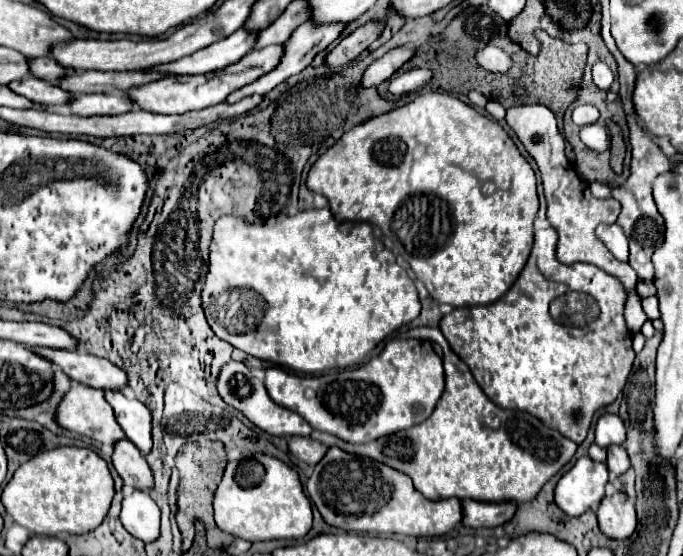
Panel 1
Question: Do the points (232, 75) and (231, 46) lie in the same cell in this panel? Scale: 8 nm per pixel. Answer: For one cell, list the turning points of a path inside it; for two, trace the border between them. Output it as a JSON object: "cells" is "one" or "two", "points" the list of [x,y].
{"cells":"two","points":[[166,75],[199,75],[216,72],[231,64],[235,64],[235,62],[239,62],[239,60],[243,59],[243,56],[246,56],[254,49]]}

